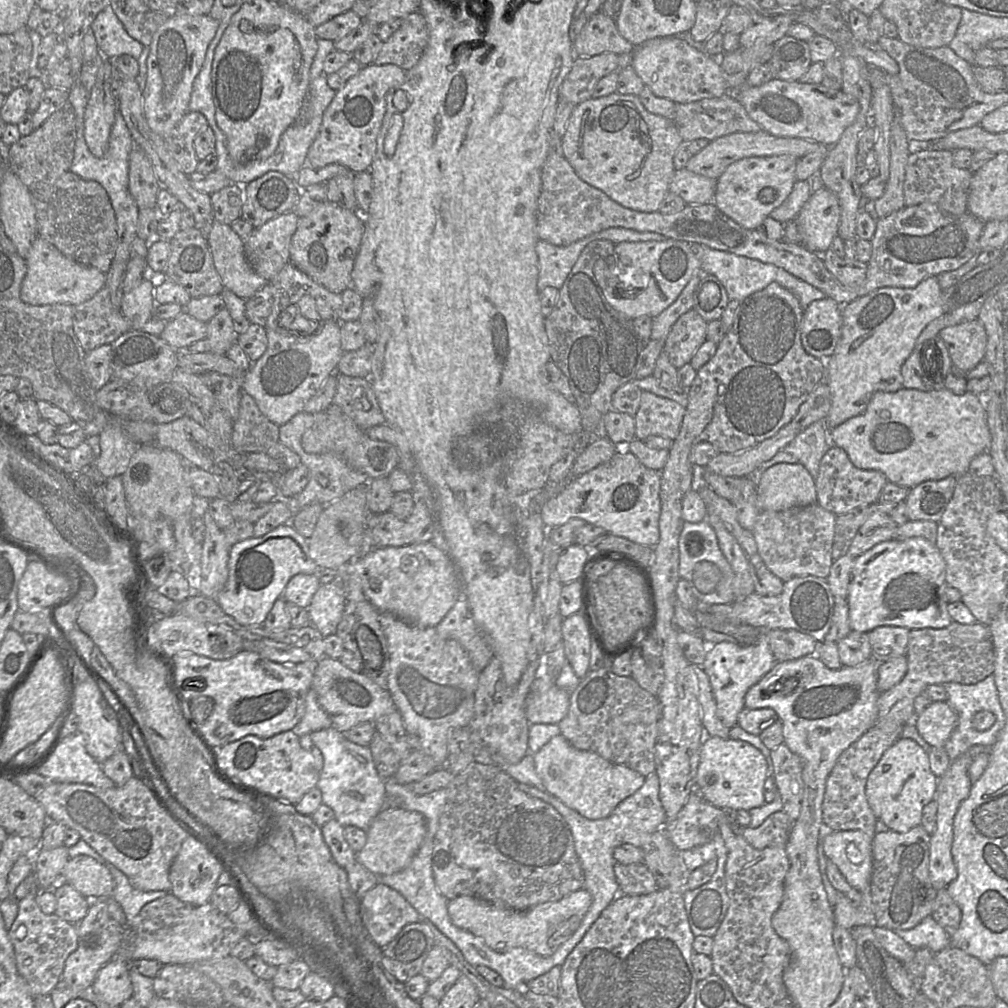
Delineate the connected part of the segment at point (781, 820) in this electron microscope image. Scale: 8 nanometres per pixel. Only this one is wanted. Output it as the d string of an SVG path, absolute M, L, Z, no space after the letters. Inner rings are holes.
M777 811L757 828L743 827L742 835L756 849L785 847L794 821L786 812Z

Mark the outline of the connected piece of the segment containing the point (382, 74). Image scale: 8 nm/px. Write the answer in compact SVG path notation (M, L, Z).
M395 64L363 66L337 90L323 114L319 132L308 149L307 164L321 168L336 163L352 172L369 171L377 148L377 136L386 111L387 92L405 80L405 71Z

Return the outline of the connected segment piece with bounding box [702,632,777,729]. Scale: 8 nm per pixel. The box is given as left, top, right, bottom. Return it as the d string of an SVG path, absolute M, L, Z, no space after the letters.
M765 632L761 633L755 643L747 646L728 641L709 645L702 667L709 677L716 700L717 716L727 728L731 729L737 724L747 691L759 682L776 662Z

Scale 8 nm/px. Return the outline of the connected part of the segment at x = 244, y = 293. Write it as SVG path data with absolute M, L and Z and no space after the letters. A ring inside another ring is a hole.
M214 221L207 241L224 289L247 300L268 282L247 262L244 241L231 225Z

